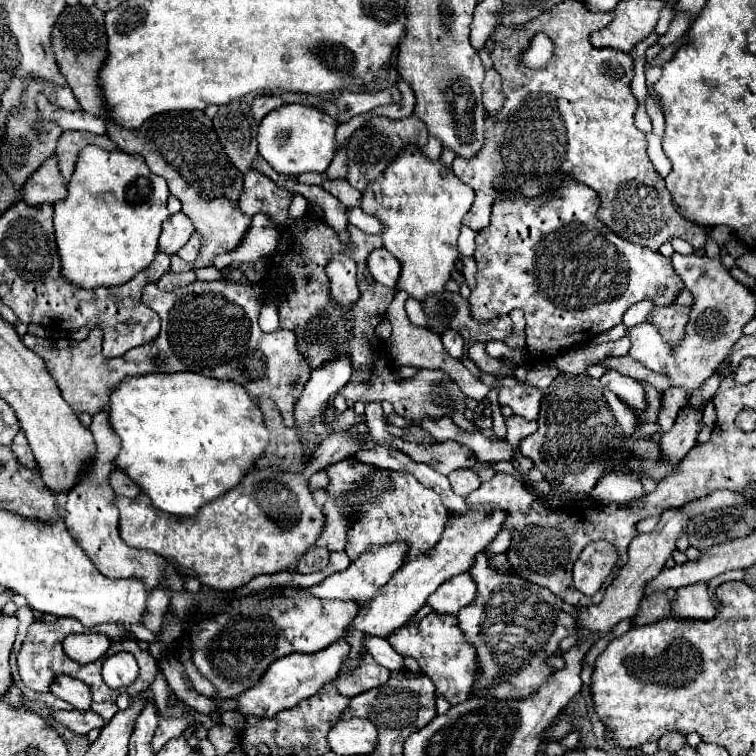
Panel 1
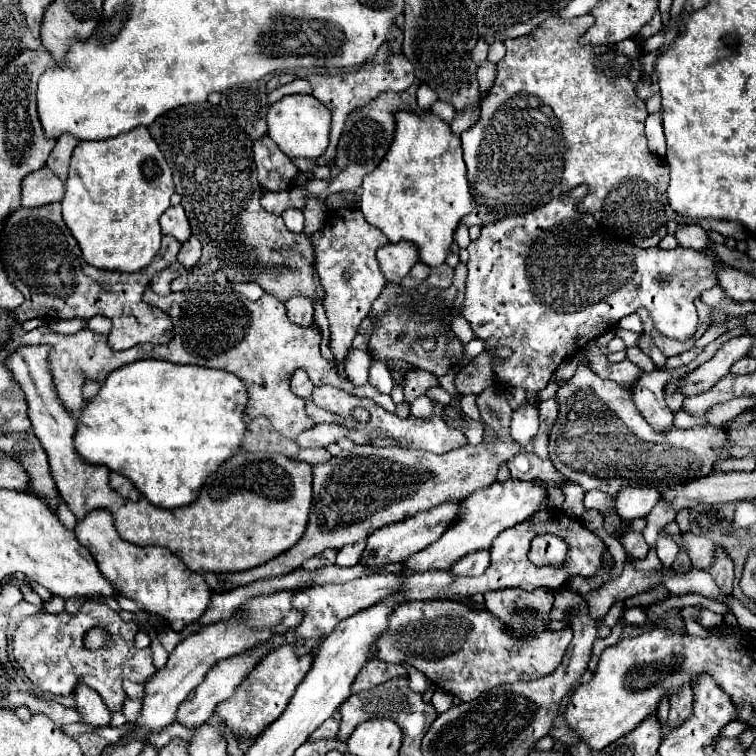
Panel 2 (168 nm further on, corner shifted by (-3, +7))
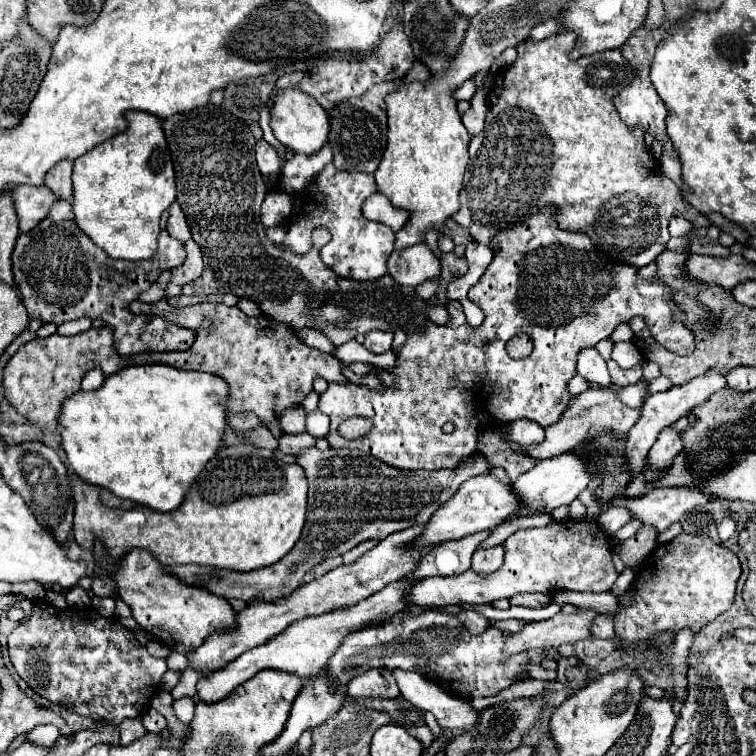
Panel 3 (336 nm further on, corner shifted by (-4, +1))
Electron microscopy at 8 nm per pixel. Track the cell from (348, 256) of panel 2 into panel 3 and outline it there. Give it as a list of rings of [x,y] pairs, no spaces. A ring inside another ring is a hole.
[[[329,163],[323,173],[315,175],[313,181],[303,189],[303,193],[293,195],[293,209],[287,219],[287,235],[283,247],[291,253],[307,253],[311,249],[311,233],[315,227],[327,227],[331,231],[331,241],[321,247],[321,259],[337,275],[349,277],[355,281],[375,281],[387,273],[387,257],[393,251],[395,233],[391,227],[369,221],[363,217],[363,201],[377,193],[375,177],[369,173],[349,173],[337,171]]]

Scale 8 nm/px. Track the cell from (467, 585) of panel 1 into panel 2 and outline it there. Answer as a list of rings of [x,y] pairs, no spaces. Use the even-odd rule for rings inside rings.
[[[480,551],[480,553],[474,553],[474,555],[468,555],[468,557],[462,557],[458,563],[452,565],[450,569],[450,575],[458,575],[458,577],[478,577],[486,571],[490,563],[490,557],[488,557],[488,551]]]

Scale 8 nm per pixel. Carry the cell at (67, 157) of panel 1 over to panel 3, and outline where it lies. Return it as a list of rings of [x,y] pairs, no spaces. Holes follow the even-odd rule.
[[[61,161],[57,163],[47,175],[45,175],[45,185],[53,189],[53,193],[59,199],[71,199],[73,195],[73,183],[71,183],[71,171],[73,171],[73,161]]]

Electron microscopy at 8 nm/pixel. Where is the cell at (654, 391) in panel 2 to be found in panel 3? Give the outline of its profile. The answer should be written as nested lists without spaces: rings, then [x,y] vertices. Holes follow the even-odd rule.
[[[667,427],[659,433],[655,445],[649,451],[649,471],[643,473],[643,481],[659,481],[663,475],[667,475],[667,469],[671,469],[673,459],[679,455],[679,451],[683,449],[683,441],[681,441],[681,433],[677,433],[675,429]]]

